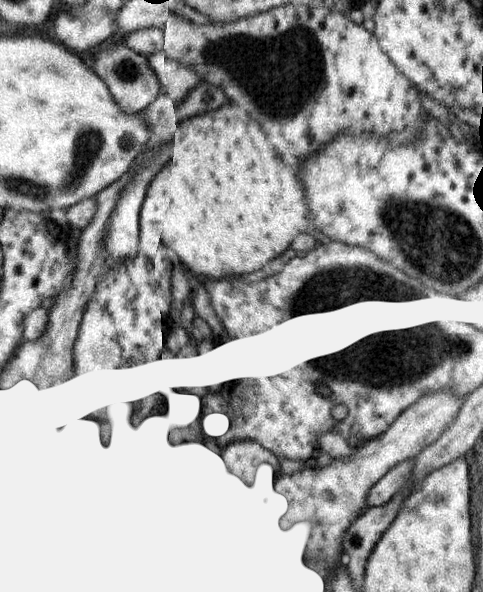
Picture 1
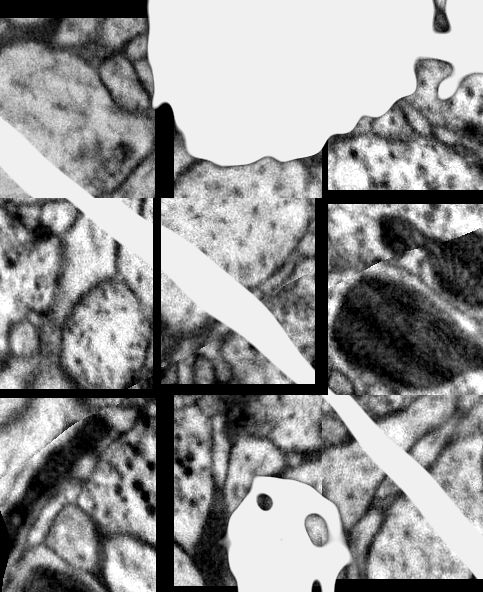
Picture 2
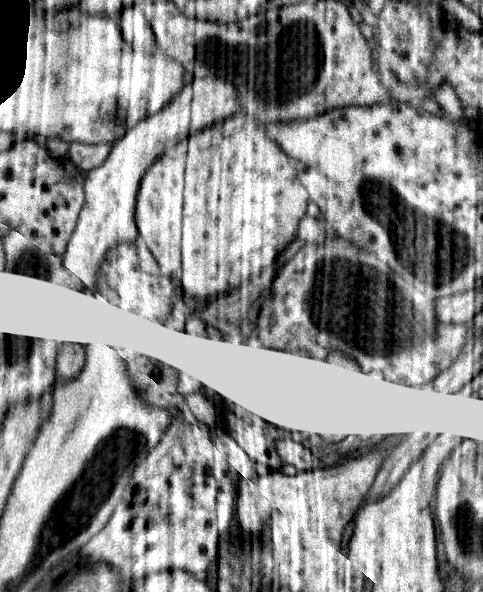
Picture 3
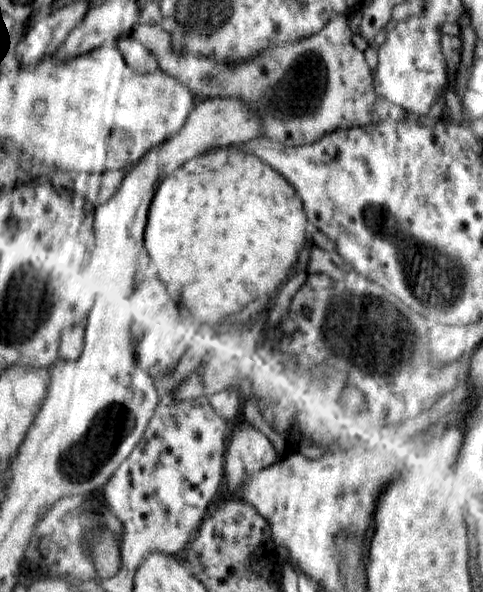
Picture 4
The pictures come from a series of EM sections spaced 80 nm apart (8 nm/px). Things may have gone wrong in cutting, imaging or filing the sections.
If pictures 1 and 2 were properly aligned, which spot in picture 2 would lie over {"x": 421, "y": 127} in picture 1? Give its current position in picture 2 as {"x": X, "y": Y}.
{"x": 427, "y": 158}

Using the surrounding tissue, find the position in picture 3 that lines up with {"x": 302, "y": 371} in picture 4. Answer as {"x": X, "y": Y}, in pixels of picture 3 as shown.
{"x": 295, "y": 337}

